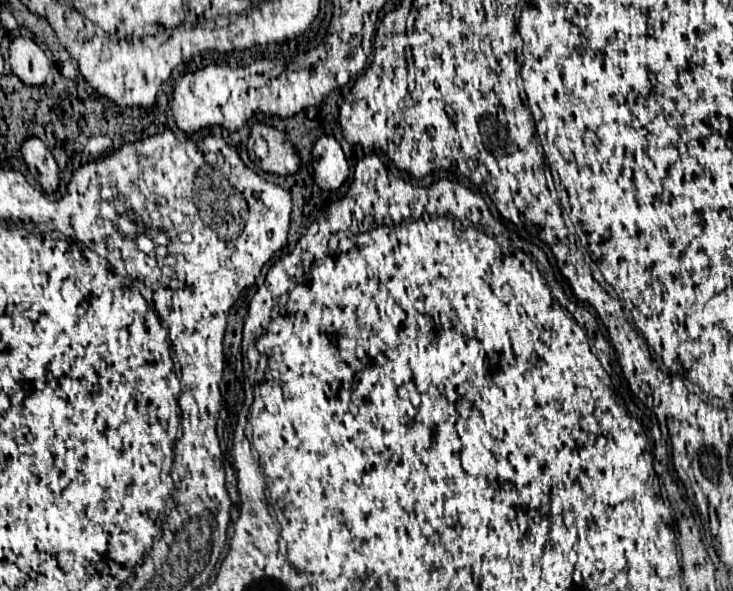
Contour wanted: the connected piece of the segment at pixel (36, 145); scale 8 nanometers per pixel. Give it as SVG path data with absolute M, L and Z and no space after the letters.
M30 136L24 140L20 152L22 152L22 158L28 166L28 172L34 176L34 180L46 192L56 192L58 182L60 182L58 164L56 164L54 156L50 154L50 150L44 146L44 142L40 138Z

